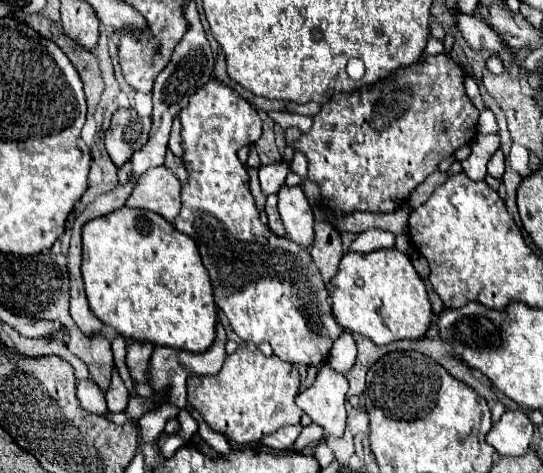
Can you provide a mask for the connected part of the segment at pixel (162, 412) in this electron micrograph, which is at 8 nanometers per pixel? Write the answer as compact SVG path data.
M161 404L155 412L147 412L143 414L143 418L139 420L139 432L141 432L141 446L155 442L155 438L163 432L165 422L169 418L175 418L177 408L171 404Z

